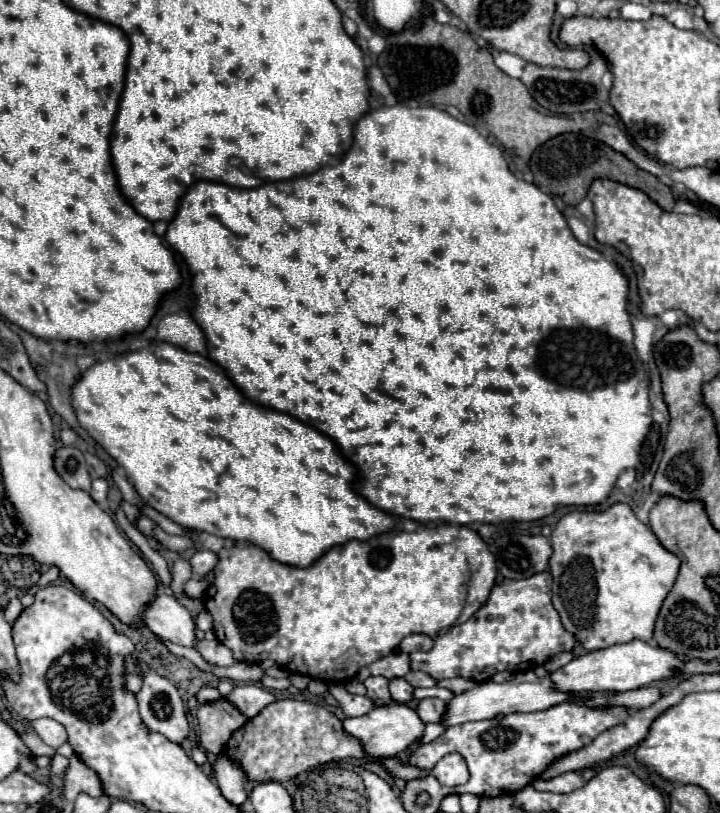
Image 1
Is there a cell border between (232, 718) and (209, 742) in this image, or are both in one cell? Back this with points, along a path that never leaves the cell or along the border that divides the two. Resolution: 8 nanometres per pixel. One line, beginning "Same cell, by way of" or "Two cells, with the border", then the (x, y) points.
Same cell, by way of (220, 731)

